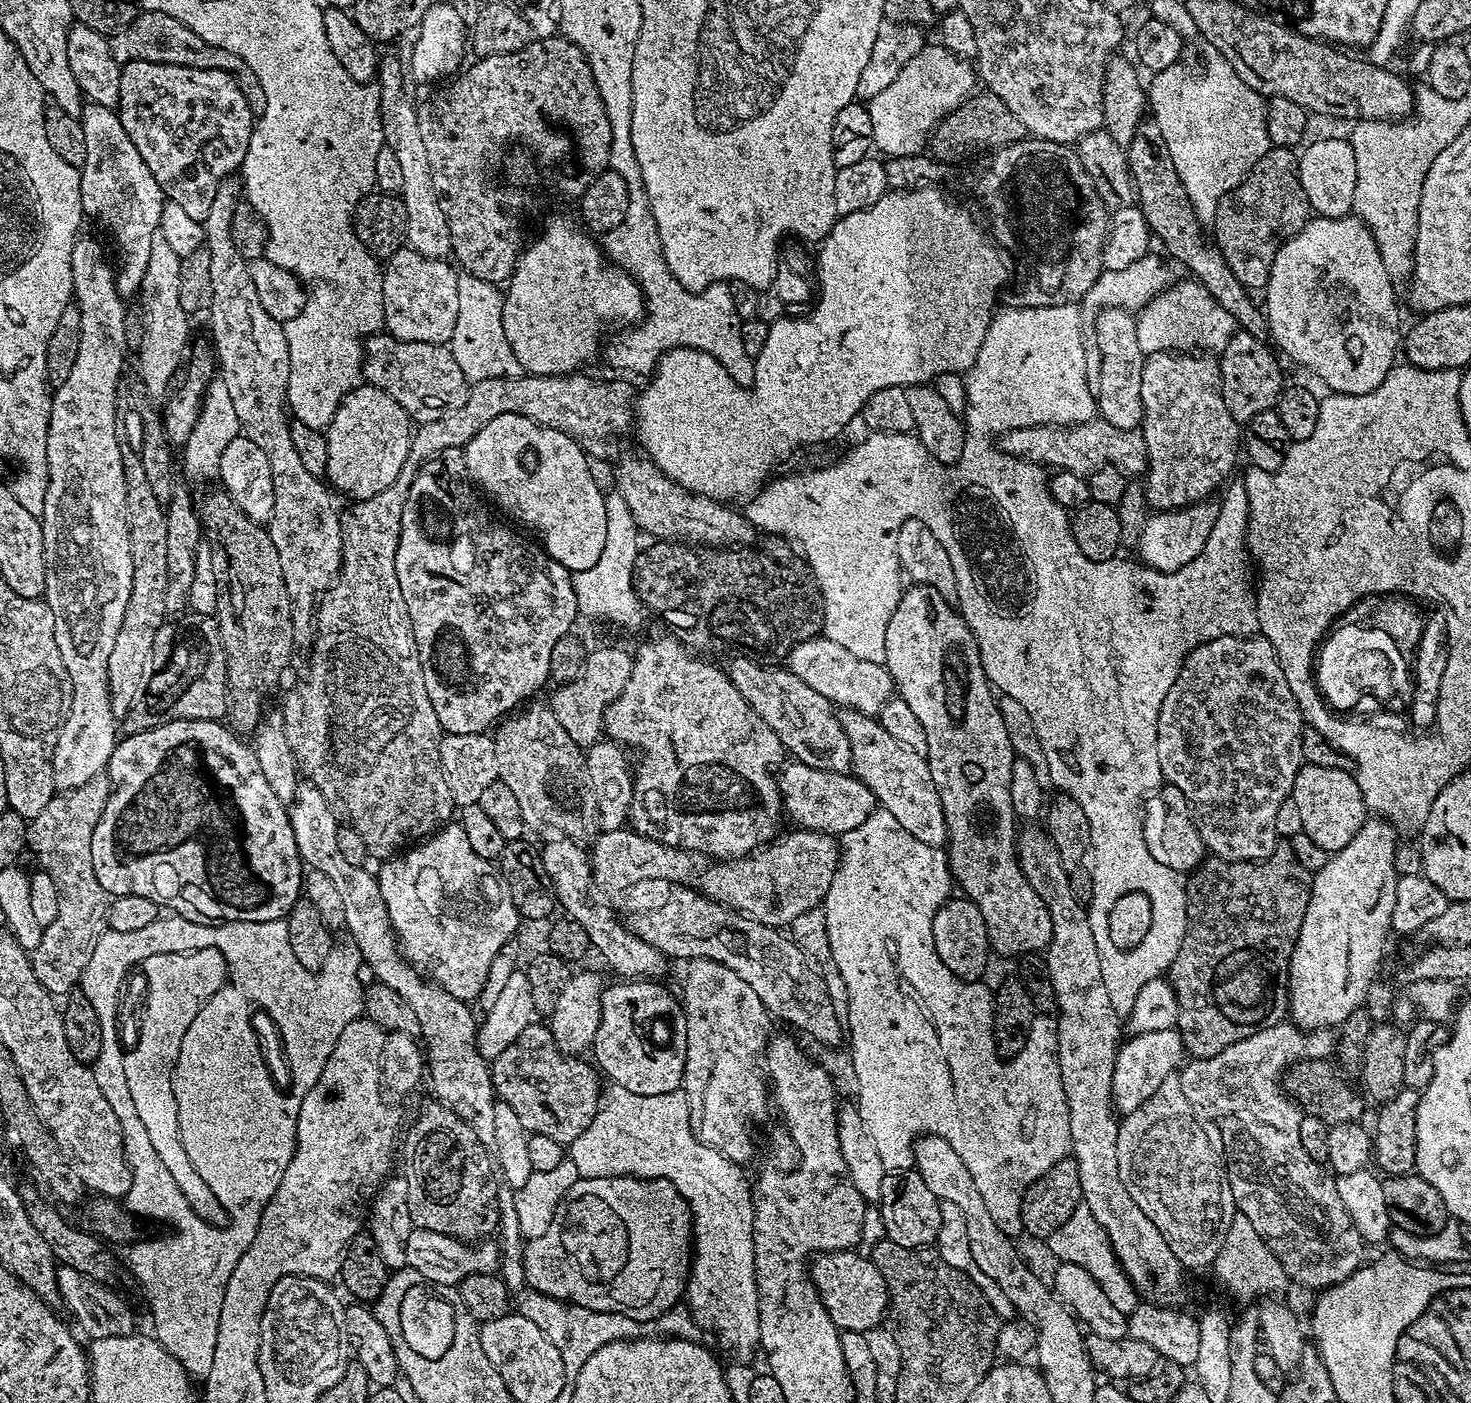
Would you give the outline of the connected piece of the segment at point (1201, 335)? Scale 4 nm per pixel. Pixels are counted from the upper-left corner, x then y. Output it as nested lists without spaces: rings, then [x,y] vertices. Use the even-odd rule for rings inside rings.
[[[1194,278],[1187,279],[1181,284],[1176,282],[1165,288],[1145,308],[1140,309],[1136,316],[1138,346],[1142,346],[1145,354],[1154,352],[1188,354],[1193,350],[1200,350],[1196,348],[1205,348],[1208,351],[1205,353],[1208,354],[1219,354],[1226,346],[1226,342],[1230,342],[1230,338],[1238,331],[1234,318],[1230,314],[1226,314],[1226,310],[1222,310],[1222,306],[1218,306],[1218,302],[1214,302],[1210,290],[1206,290],[1206,286],[1202,286]]]

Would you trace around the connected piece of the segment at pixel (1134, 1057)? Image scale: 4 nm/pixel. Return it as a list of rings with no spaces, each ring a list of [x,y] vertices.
[[[1176,1028],[1154,1030],[1153,1032],[1138,1034],[1137,1036],[1129,1035],[1121,1043],[1118,1054],[1116,1055],[1116,1061],[1114,1062],[1112,1102],[1117,1113],[1127,1114],[1138,1110],[1138,1106],[1142,1106],[1142,1102],[1149,1100],[1158,1090],[1158,1086],[1162,1086],[1162,1082],[1166,1082],[1166,1078],[1173,1075],[1181,1067],[1185,1056],[1184,1040],[1180,1037],[1180,1033]]]

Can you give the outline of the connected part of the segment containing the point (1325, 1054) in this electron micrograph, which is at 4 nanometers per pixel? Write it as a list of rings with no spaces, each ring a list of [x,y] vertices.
[[[1281,1022],[1269,1028],[1263,1028],[1261,1032],[1254,1033],[1250,1038],[1242,1038],[1238,1042],[1226,1046],[1226,1050],[1222,1050],[1210,1058],[1206,1058],[1205,1060],[1198,1060],[1195,1058],[1189,1059],[1178,1072],[1180,1085],[1182,1086],[1182,1094],[1186,1094],[1186,1098],[1192,1103],[1193,1108],[1199,1110],[1203,1115],[1205,1112],[1205,1114],[1212,1119],[1213,1125],[1211,1124],[1211,1127],[1218,1133],[1218,1143],[1220,1147],[1224,1149],[1224,1167],[1228,1169],[1230,1190],[1234,1194],[1234,1202],[1236,1203],[1239,1215],[1250,1222],[1252,1229],[1260,1235],[1260,1239],[1263,1240],[1264,1243],[1268,1245],[1270,1251],[1279,1258],[1280,1265],[1284,1267],[1285,1273],[1287,1273],[1291,1279],[1293,1276],[1298,1283],[1305,1284],[1308,1288],[1316,1288],[1315,1290],[1333,1288],[1335,1284],[1341,1284],[1343,1280],[1353,1276],[1365,1263],[1366,1257],[1364,1257],[1364,1249],[1366,1249],[1366,1243],[1364,1239],[1359,1236],[1358,1230],[1355,1229],[1354,1222],[1351,1221],[1349,1214],[1347,1214],[1346,1207],[1342,1204],[1342,1200],[1338,1198],[1336,1181],[1330,1175],[1329,1169],[1325,1167],[1325,1165],[1318,1163],[1314,1158],[1310,1158],[1310,1154],[1306,1154],[1306,1150],[1302,1150],[1302,1137],[1298,1134],[1302,1109],[1300,1109],[1295,1100],[1284,1091],[1281,1080],[1286,1069],[1293,1064],[1297,1064],[1300,1060],[1323,1060],[1331,1057],[1336,1051],[1337,1043],[1338,1036],[1333,1029],[1313,1028],[1311,1030],[1305,1030],[1296,1027],[1296,1025],[1291,1022]]]

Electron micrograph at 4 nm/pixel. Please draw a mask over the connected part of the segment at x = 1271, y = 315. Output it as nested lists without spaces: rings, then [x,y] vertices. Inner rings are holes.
[[[1355,215],[1340,217],[1337,220],[1325,220],[1321,218],[1313,219],[1296,236],[1285,240],[1284,245],[1278,250],[1277,256],[1272,263],[1272,279],[1270,287],[1267,289],[1268,308],[1266,304],[1266,315],[1268,318],[1268,327],[1270,329],[1271,339],[1280,343],[1279,351],[1288,352],[1288,356],[1294,363],[1300,363],[1308,372],[1320,376],[1322,383],[1328,387],[1329,393],[1341,392],[1342,394],[1354,394],[1357,396],[1360,392],[1369,392],[1374,390],[1377,384],[1384,381],[1384,376],[1394,366],[1392,360],[1392,351],[1399,349],[1402,344],[1402,328],[1400,332],[1400,308],[1392,304],[1392,288],[1394,281],[1390,274],[1384,272],[1382,266],[1382,254],[1378,254],[1378,242],[1370,234],[1366,225],[1361,224]]]

